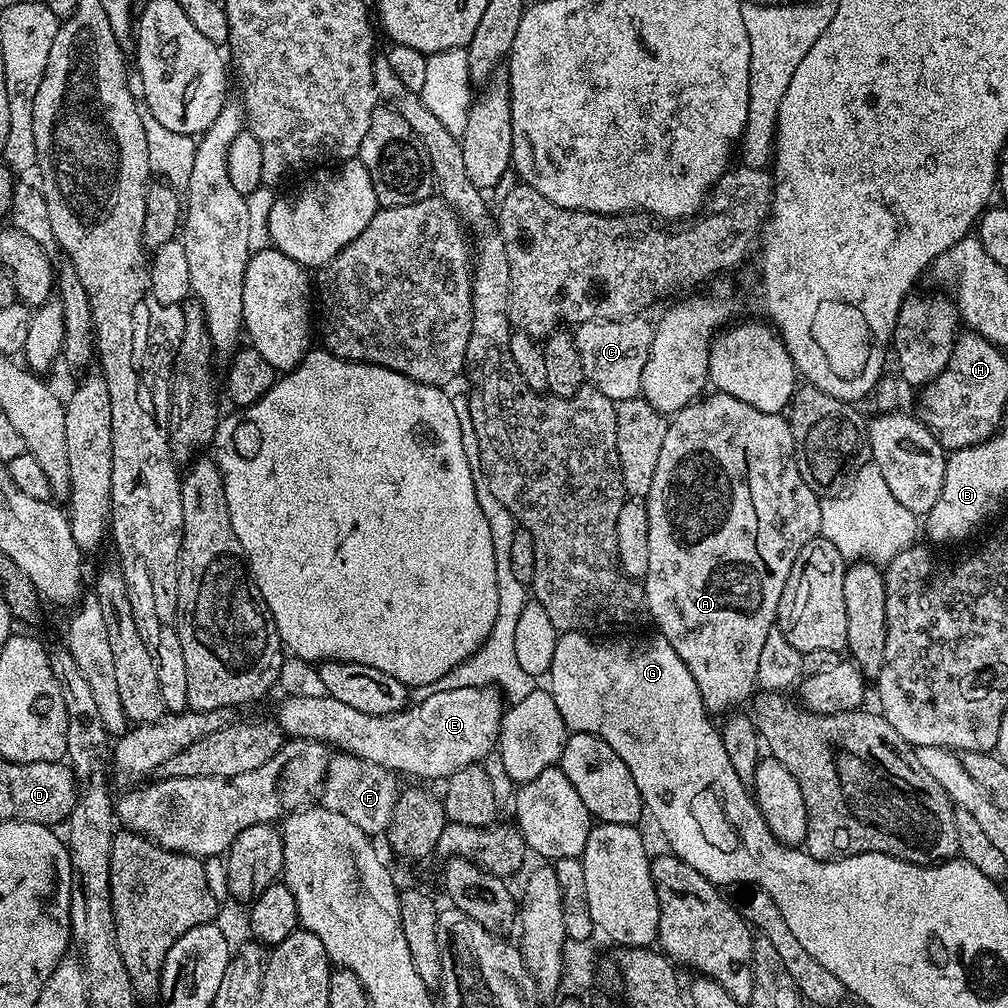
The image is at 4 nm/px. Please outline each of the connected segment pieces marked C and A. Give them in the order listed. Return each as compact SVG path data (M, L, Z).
M644 318L627 320L591 320L579 325L574 335L582 358L584 379L613 402L641 395L642 370L652 354L653 325Z
M713 391L712 396L709 394L701 395L699 400L693 400L682 410L671 413L668 421L668 429L666 430L666 439L662 442L662 450L658 457L658 467L654 469L654 482L650 482L650 490L646 497L648 506L648 517L650 518L650 570L646 570L643 578L644 586L644 602L646 605L647 615L652 615L652 620L656 623L655 631L666 638L666 642L670 642L670 646L674 646L674 654L678 654L678 658L682 658L682 662L686 662L686 670L690 670L690 674L694 674L694 682L698 682L698 694L702 694L702 702L709 713L728 714L733 710L739 709L740 704L748 695L753 695L752 688L757 687L756 675L758 674L758 657L762 655L762 645L766 643L766 634L770 634L770 630L776 624L776 615L778 614L778 602L782 598L782 590L786 590L786 578L790 578L790 570L794 566L794 562L798 558L798 554L802 550L802 546L806 546L806 542L810 542L816 536L821 535L820 523L822 522L822 510L820 509L821 497L814 490L810 490L810 486L806 486L806 482L802 478L802 474L798 474L798 462L796 461L796 451L794 450L794 434L790 430L787 419L778 412L763 412L762 410L754 410L754 406L750 406L746 402L742 402L738 398L734 398L725 392Z

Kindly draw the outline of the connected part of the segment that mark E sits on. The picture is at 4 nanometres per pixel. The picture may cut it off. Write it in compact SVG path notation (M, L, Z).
M495 686L438 690L415 706L386 716L362 714L362 710L354 710L329 695L322 698L284 696L281 701L274 719L285 737L317 740L325 746L334 744L341 753L369 760L397 774L421 776L424 782L443 781L466 766L480 764L483 756L491 752L493 755L506 711L505 697Z

